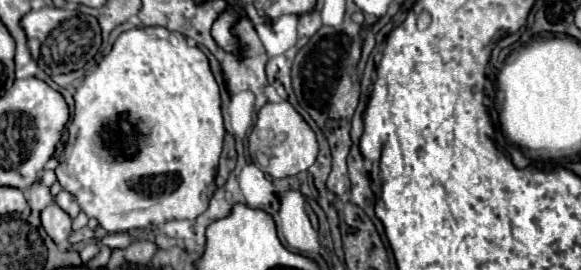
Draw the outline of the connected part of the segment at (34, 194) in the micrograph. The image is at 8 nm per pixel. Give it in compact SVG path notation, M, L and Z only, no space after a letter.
M36 182L30 188L26 188L24 196L26 196L32 212L42 212L46 206L52 204L52 194L42 182Z

